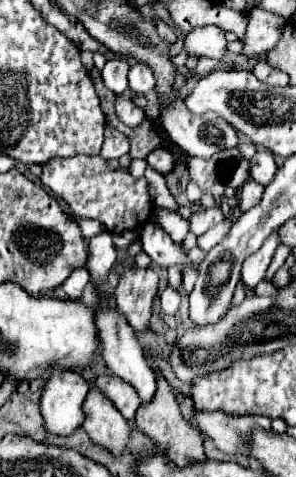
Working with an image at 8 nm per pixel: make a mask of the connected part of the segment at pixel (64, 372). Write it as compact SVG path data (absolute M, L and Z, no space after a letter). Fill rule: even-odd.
M51 369L41 393L41 415L47 431L71 435L83 423L83 399L89 383L75 369Z

